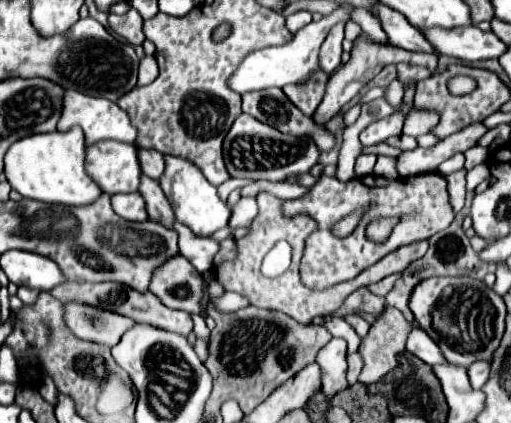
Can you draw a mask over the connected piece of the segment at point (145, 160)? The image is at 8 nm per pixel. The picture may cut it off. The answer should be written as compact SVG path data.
M139 150L139 160L143 174L147 174L153 180L159 180L165 172L165 156L157 150Z

